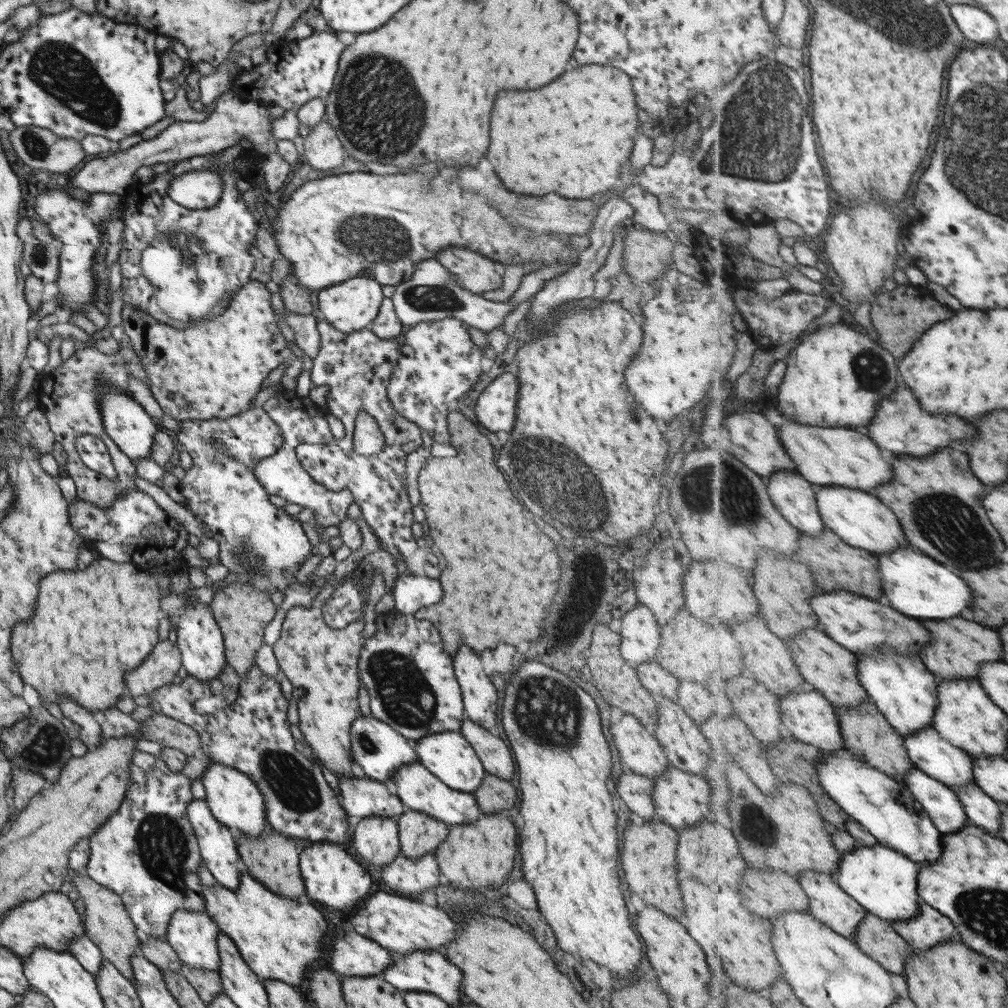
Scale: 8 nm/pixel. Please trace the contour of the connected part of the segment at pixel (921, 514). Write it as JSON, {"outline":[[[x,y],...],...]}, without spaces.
{"outline":[[[949,450],[941,452],[941,456],[931,456],[929,460],[899,458],[897,480],[888,482],[876,491],[875,495],[899,517],[901,527],[905,530],[911,546],[921,548],[923,552],[927,552],[947,568],[957,568],[957,572],[967,572],[967,570],[981,570],[985,566],[991,568],[1003,562],[1007,546],[997,528],[991,524],[991,519],[987,516],[988,510],[984,506],[983,498],[988,494],[988,488],[973,472],[967,454],[959,450]]]}

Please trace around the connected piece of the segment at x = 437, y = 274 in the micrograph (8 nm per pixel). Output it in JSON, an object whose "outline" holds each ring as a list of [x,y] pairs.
{"outline":[[[435,259],[421,260],[415,264],[416,270],[409,280],[401,281],[394,286],[394,293],[390,296],[391,302],[399,322],[405,327],[415,325],[423,321],[443,320],[445,317],[457,317],[467,326],[478,328],[484,333],[491,332],[495,328],[503,326],[506,313],[511,312],[529,296],[535,294],[545,281],[554,277],[548,267],[523,275],[519,287],[503,302],[493,302],[483,299],[480,294],[471,293],[461,288],[453,274],[445,270]]]}

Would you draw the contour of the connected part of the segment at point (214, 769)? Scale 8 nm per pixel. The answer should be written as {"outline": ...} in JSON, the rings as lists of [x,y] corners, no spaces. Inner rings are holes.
{"outline":[[[211,762],[201,772],[199,780],[205,790],[204,801],[219,824],[239,830],[240,834],[245,834],[249,838],[261,838],[265,832],[273,831],[265,818],[263,795],[257,790],[257,785],[251,777],[239,772],[238,769]]]}

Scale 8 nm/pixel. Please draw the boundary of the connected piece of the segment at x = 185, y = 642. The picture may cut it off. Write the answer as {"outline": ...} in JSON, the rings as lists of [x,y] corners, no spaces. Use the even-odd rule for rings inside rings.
{"outline":[[[169,584],[169,592],[160,596],[159,606],[161,616],[167,615],[169,623],[177,627],[175,646],[179,649],[180,665],[185,668],[189,676],[209,682],[219,676],[219,672],[225,666],[225,653],[223,653],[223,641],[218,627],[207,604],[198,603],[195,600],[188,600],[188,591],[193,590],[190,585],[183,593],[176,594]]]}

